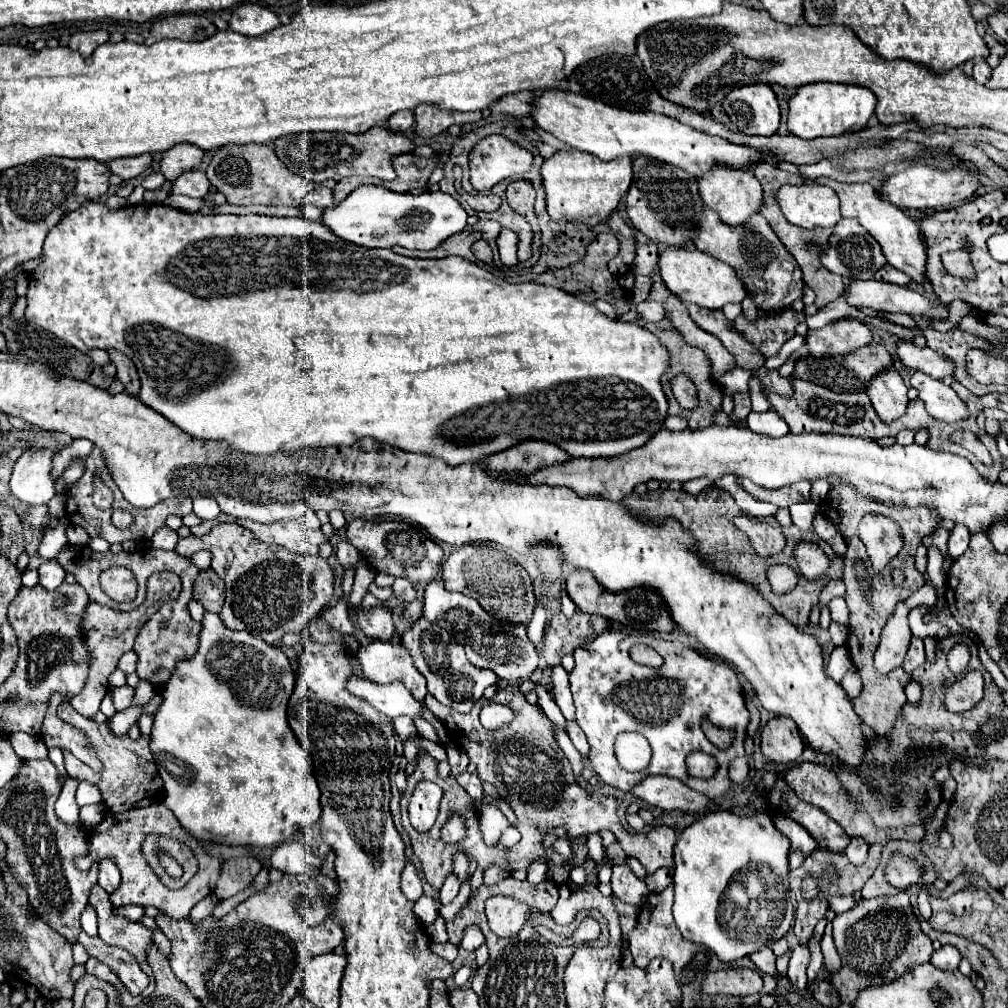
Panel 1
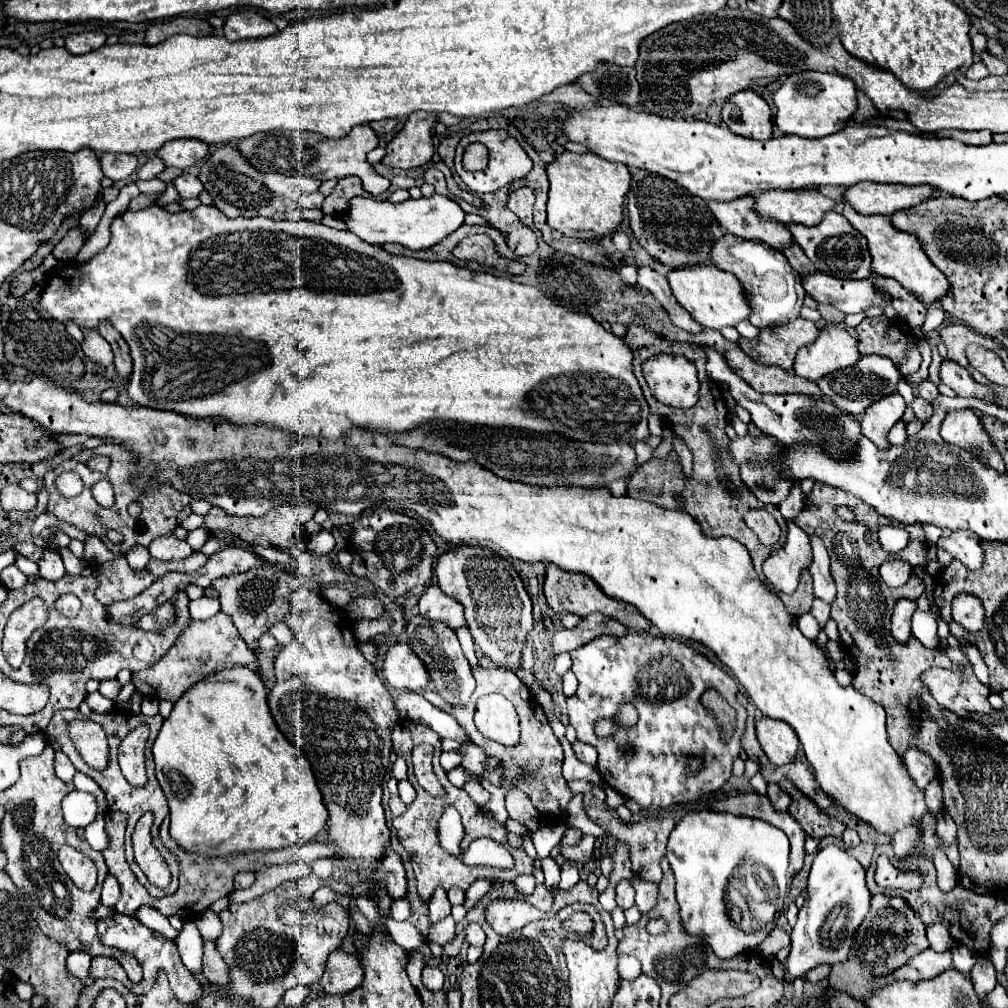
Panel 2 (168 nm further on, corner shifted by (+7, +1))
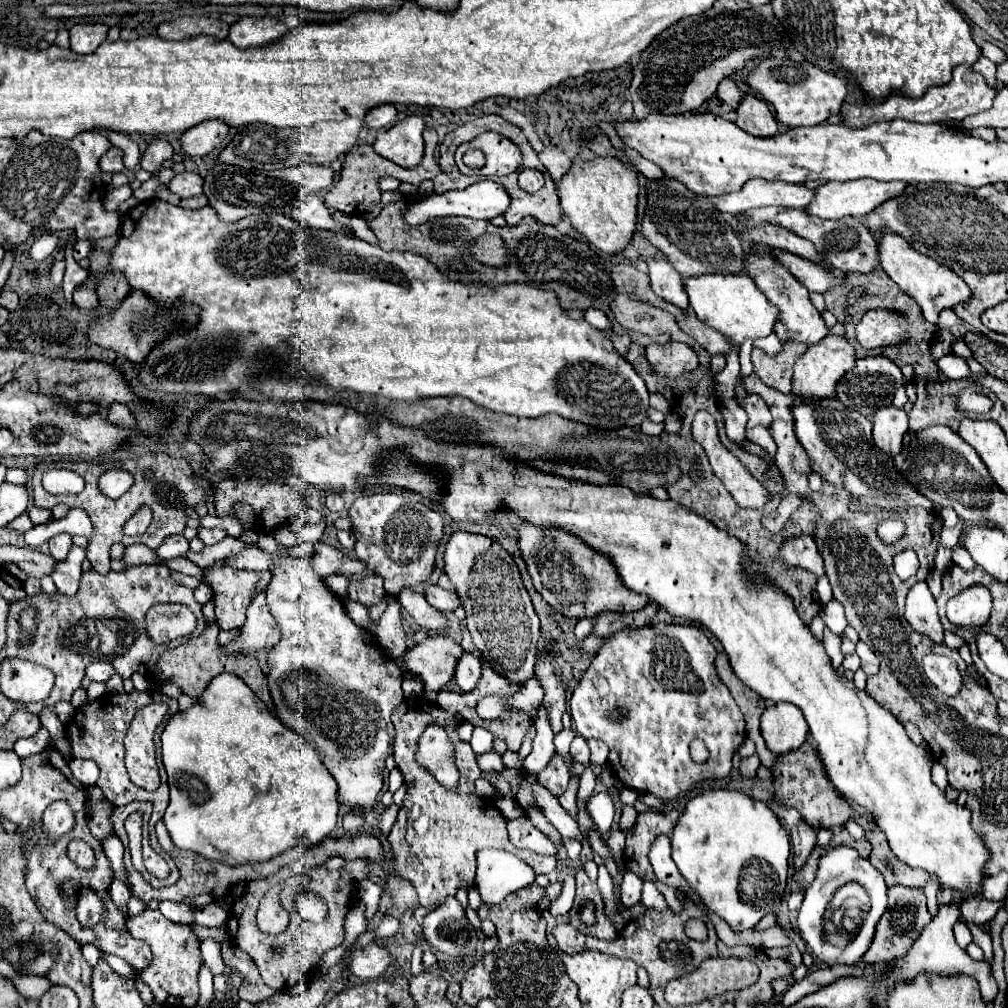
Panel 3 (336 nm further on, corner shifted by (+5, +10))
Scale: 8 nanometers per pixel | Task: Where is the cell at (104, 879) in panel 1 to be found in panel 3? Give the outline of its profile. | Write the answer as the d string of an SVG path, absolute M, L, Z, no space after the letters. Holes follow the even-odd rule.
M114 878L112 886L110 886L110 898L112 898L114 904L120 908L120 912L126 914L126 902L128 902L128 898L130 898L130 890L128 890L126 882Z

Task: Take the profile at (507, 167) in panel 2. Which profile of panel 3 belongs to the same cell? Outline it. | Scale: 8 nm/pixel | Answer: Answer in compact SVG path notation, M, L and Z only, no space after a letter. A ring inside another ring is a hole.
M482 132L474 140L460 144L456 150L456 166L466 176L484 176L484 178L506 176L506 174L516 172L520 164L522 164L522 150L518 148L518 144L514 144L510 138L498 132ZM468 148L478 148L486 154L484 168L480 170L466 168L466 164L462 162L462 156Z

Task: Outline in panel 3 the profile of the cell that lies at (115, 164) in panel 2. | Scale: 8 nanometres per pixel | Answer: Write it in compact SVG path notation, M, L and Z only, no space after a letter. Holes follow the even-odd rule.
M112 146L102 158L100 158L100 168L104 172L122 172L124 170L124 162L122 162L122 150Z

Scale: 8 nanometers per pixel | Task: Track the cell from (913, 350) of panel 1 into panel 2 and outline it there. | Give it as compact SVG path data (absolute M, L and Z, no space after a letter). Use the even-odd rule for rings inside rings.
M944 361L940 367L940 381L944 385L948 385L950 389L954 389L956 395L960 397L974 397L986 403L996 403L996 393L988 387L988 385L980 385L972 379L972 375L962 369L958 363L954 361Z

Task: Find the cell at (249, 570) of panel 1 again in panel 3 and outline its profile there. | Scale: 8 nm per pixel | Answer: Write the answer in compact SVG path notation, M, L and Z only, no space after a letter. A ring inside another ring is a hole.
M208 572L204 576L214 590L216 618L222 630L242 628L246 608L258 592L266 592L272 572Z

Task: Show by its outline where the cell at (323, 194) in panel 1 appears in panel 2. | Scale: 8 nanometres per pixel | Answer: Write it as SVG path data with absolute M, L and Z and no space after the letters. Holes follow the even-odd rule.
M322 193L302 195L302 197L300 197L300 207L302 207L302 209L316 209L316 207L322 207L322 201L324 201L324 195L322 195Z

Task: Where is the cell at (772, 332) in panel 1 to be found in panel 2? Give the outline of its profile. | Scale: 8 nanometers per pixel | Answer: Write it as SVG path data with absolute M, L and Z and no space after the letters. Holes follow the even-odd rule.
M798 319L796 323L788 323L774 329L762 329L756 339L740 339L740 349L750 355L756 363L774 365L782 369L792 369L796 351L812 343L818 337L818 327L812 321Z

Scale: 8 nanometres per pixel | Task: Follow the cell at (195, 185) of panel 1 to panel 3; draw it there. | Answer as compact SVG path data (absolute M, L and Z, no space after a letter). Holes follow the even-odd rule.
M182 172L172 178L168 188L174 194L178 194L180 198L198 196L202 192L202 178L200 178L200 174L194 174L194 172Z

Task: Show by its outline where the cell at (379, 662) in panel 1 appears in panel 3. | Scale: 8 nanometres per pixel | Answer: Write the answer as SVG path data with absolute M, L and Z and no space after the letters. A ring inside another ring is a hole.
M428 636L404 654L404 670L426 684L426 698L434 702L438 690L452 680L456 656L460 654L462 648L452 638Z

